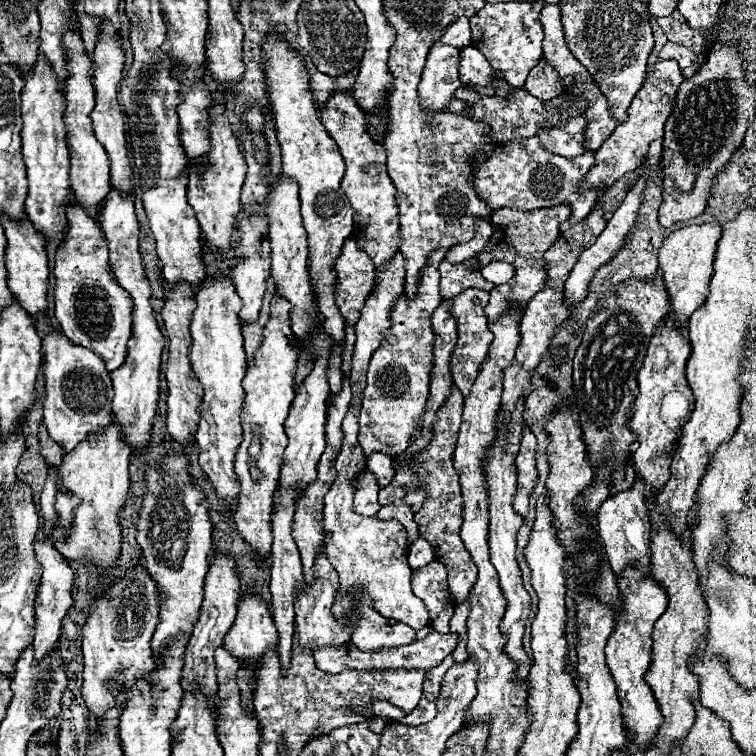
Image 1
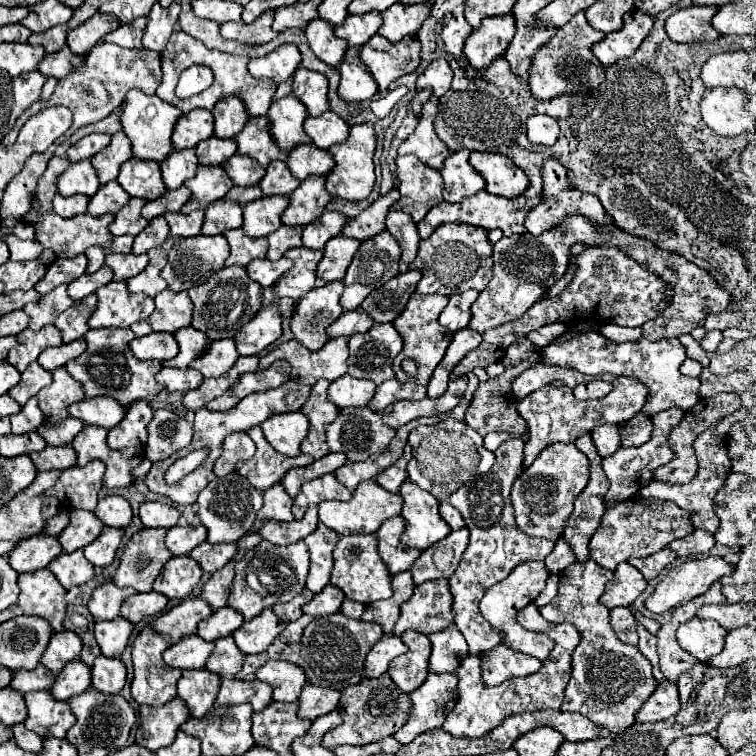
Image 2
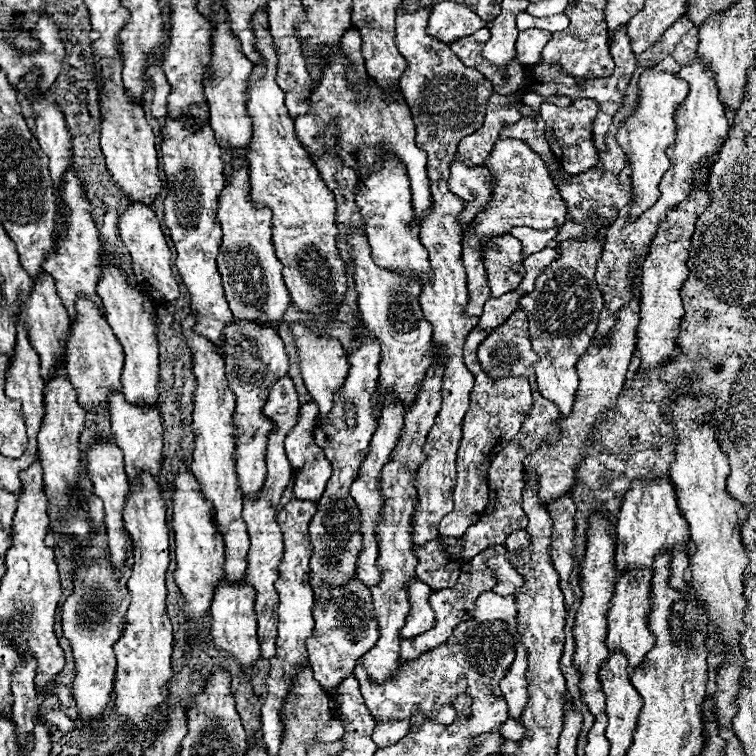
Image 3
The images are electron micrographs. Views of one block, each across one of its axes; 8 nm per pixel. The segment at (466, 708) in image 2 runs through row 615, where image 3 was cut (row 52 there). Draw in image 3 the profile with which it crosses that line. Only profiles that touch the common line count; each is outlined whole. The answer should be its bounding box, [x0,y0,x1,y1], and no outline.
[516,28,552,66]

